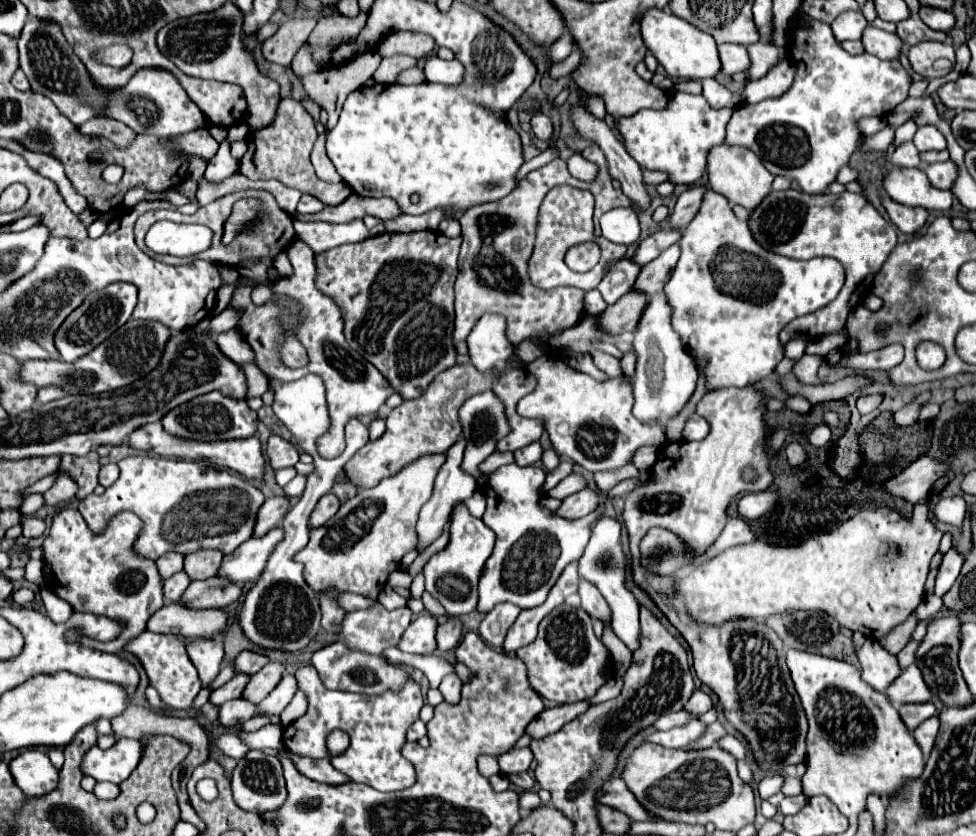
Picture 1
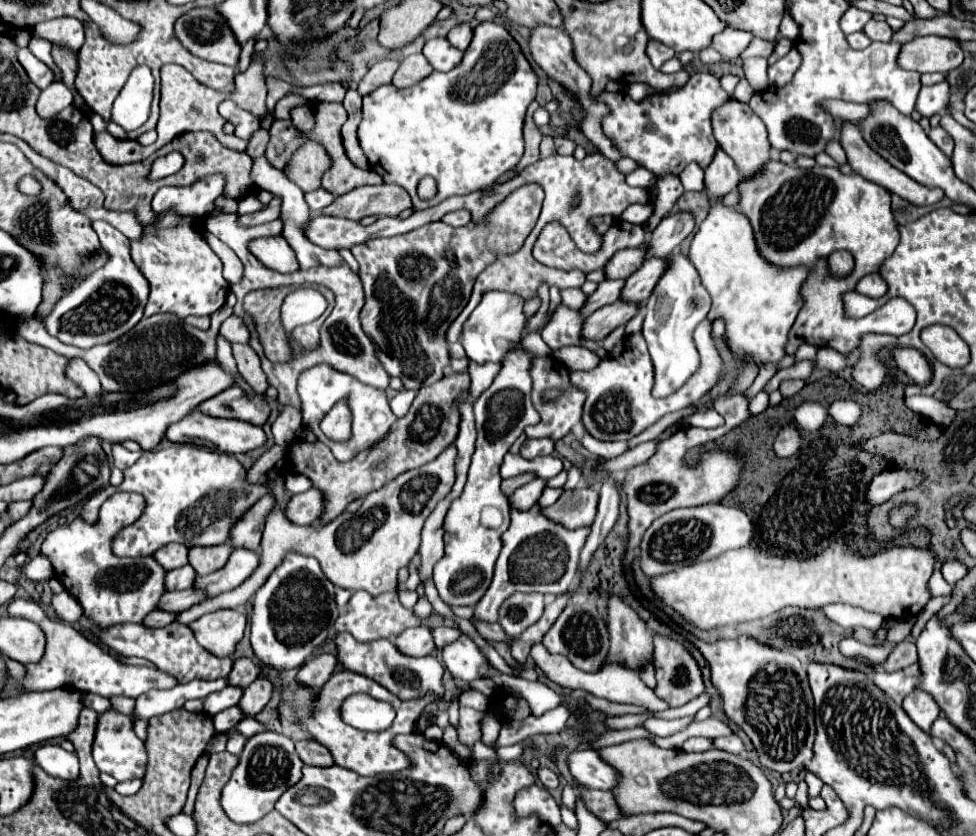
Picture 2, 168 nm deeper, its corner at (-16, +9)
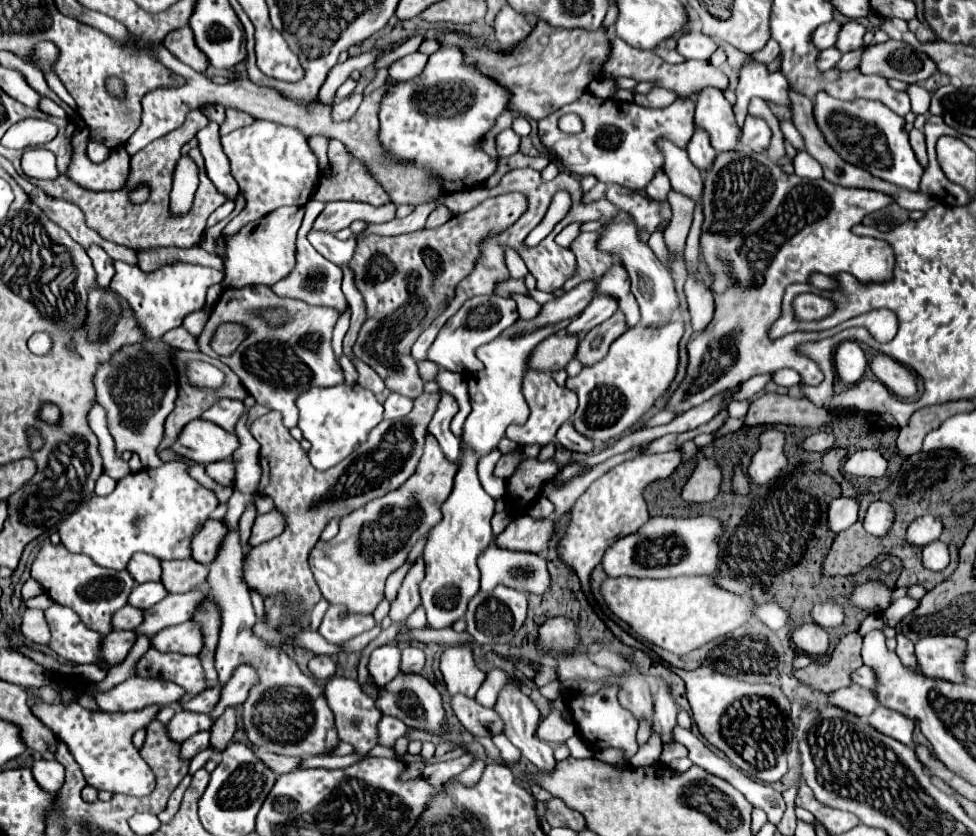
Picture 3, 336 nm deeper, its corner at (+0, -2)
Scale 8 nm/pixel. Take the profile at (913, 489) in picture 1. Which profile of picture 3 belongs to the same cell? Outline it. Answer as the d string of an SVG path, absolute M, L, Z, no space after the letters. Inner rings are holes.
M838 497L830 503L828 525L832 527L832 531L840 533L858 521L858 511L860 511L860 503L856 497L852 497L852 499L850 497Z

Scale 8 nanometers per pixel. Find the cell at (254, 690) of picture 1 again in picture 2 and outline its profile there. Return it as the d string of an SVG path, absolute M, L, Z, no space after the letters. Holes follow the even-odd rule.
M258 678L244 690L238 708L244 712L244 716L256 716L266 706L270 696L272 696L272 682L268 678Z

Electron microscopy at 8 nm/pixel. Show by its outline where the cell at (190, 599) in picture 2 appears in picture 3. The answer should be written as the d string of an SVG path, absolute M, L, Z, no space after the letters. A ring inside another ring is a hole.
M122 607L120 611L116 611L116 619L112 621L114 623L114 629L138 629L144 621L144 611L138 609L138 607Z

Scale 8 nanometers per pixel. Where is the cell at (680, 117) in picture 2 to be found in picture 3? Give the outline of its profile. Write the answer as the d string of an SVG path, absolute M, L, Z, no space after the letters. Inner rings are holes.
M584 93L576 103L570 103L568 107L562 107L562 109L554 111L552 115L544 117L542 121L538 121L538 131L540 131L540 141L550 149L552 157L556 161L564 163L564 167L570 173L594 175L598 181L602 181L606 185L618 183L626 189L642 191L652 181L656 171L660 171L664 167L664 153L658 147L658 139L668 139L668 141L676 143L680 149L686 149L688 141L692 139L692 135L694 135L694 101L692 99L676 99L672 105L668 105L664 109L648 109L648 107L640 107L636 103L624 103L618 99L598 99L592 93ZM566 113L576 113L582 119L582 123L584 123L582 133L566 135L558 129L558 119Z

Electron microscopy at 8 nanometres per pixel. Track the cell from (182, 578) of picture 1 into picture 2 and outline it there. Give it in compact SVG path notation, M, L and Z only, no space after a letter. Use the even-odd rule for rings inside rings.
M186 564L182 568L176 568L176 570L166 572L164 586L166 586L166 590L184 590L184 588L190 588L192 586L194 578L196 578L196 572L192 570L190 564Z

